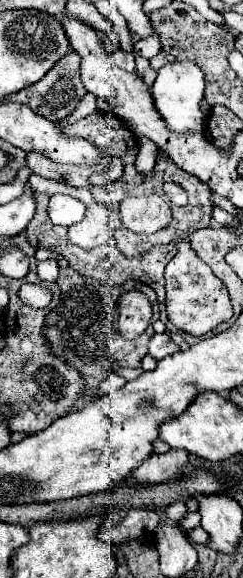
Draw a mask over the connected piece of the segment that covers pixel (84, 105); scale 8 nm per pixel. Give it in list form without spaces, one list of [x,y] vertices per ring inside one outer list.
[[[89,93],[87,97],[83,97],[81,105],[77,105],[77,109],[75,109],[69,117],[57,121],[55,125],[63,131],[67,125],[71,125],[71,123],[75,123],[75,121],[79,121],[79,119],[85,119],[85,115],[91,115],[91,113],[95,113],[95,111],[97,111],[97,97],[95,97],[93,93]]]

